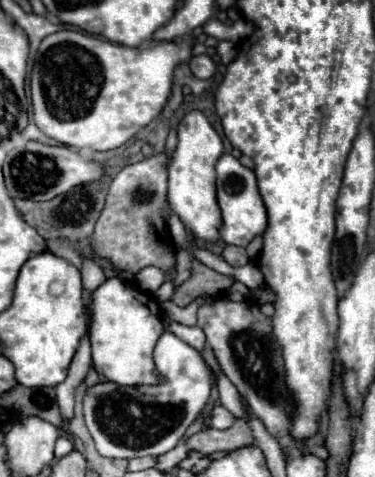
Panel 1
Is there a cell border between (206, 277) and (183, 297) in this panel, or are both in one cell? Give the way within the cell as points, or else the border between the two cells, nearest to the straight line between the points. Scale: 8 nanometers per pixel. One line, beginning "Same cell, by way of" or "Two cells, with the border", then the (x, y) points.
Same cell, by way of (192, 286)

